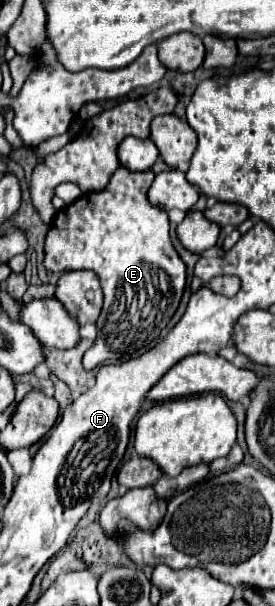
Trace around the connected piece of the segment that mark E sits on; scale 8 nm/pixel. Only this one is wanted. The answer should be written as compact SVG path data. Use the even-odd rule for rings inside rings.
M121 166L103 190L83 194L73 204L59 210L45 236L47 270L93 270L101 280L105 302L97 320L97 340L83 356L85 370L93 370L103 360L127 360L145 348L151 348L181 302L185 290L185 264L171 244L167 212L153 208L147 200L147 190L153 178L155 174L151 170L129 172ZM157 298L159 304L155 306L153 300Z

